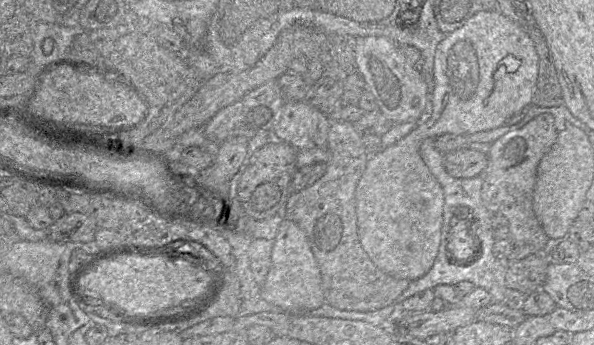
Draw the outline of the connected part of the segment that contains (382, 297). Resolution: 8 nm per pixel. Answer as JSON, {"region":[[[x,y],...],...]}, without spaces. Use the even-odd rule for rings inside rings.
{"region":[[[333,154],[325,174],[313,185],[298,192],[291,192],[286,203],[286,219],[295,222],[305,233],[320,268],[325,302],[341,310],[370,312],[382,309],[393,305],[410,285],[409,280],[390,276],[375,266],[359,240],[355,192],[368,156],[350,157]]]}

